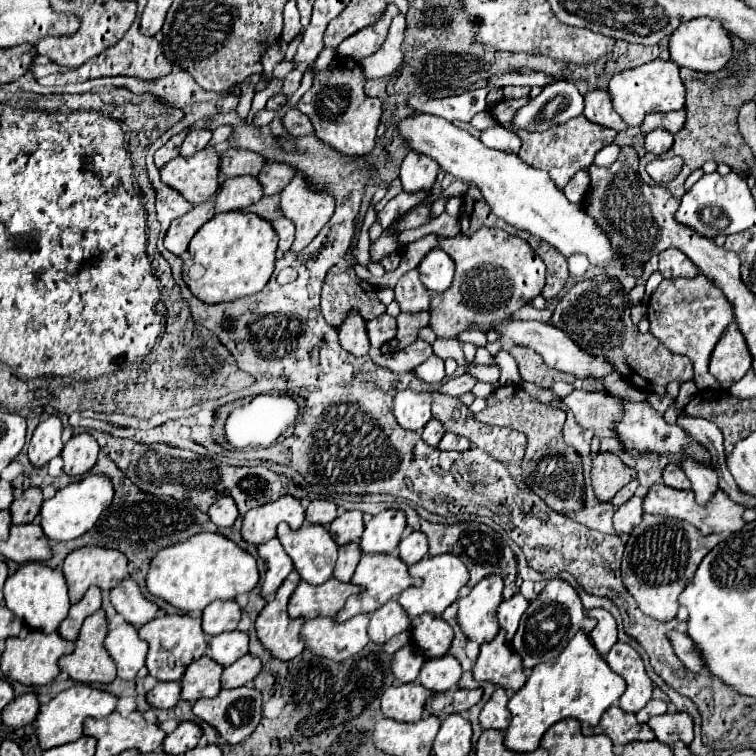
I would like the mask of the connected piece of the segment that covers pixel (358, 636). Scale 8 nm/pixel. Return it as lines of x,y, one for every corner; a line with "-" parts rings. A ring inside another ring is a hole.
368,613
354,615
348,621
338,623
334,617
316,617
304,623
302,639
316,655
332,661
344,661
356,655
370,641
368,637

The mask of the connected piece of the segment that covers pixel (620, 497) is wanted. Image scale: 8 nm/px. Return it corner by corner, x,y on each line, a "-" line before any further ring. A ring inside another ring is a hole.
634,479
634,481
630,481
626,487
622,487
622,489
612,497
612,505
614,505
614,507
620,507
622,503
626,503
626,501
636,493
636,489
638,489
638,481

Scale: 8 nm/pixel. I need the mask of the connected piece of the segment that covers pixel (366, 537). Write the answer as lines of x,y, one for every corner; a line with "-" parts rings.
384,509
366,523
364,535
360,539
360,549
364,553
394,553
402,539
404,529
406,529
404,511

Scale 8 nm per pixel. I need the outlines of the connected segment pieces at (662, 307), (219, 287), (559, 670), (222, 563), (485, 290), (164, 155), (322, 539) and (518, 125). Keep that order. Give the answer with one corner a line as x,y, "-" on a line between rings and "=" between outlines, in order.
702,273
694,279
664,279
648,301
648,321
650,333
660,343
664,343
672,353
686,355
692,361
694,383
698,389
720,389
716,379
708,373
708,361
716,341
720,341
724,329
734,321
734,309
716,283
=
228,211
228,213
216,213
210,221
206,221
196,235
190,241
188,249
188,259
182,267
182,275
190,291
206,301
206,303
222,303
222,301
232,301
238,297
246,297
252,293
258,293
270,279
274,271
274,261
276,261
276,231
272,229
272,223
262,219
256,213
242,213
242,211
=
580,631
566,649
556,657
554,663
540,663
532,669
526,685
516,691
508,709
512,713
510,727
506,729
504,743
508,749
518,753
534,751
540,745
542,735
556,721
574,717
578,721
586,721
590,725
598,725
602,713
616,701
626,689
626,681
610,669
604,657
596,653
592,641
588,641
588,633
=
198,533
158,551
146,577
146,585
152,595
166,599
184,613
204,611
204,607
216,599
236,599
240,593
250,593
256,583
256,559
220,533
=
480,229
474,233
474,237
456,235
450,239
440,237
438,243
456,263
456,275
454,283
448,291
436,293
432,297
432,313
430,313
430,329
436,333
438,339
458,339
458,333
464,329
474,331
490,331
492,325
500,325
500,321
510,319
522,305
530,303
534,297
538,297
544,289
544,261
530,249
530,245
518,237
508,235
502,229
=
190,129
180,131
178,135
174,135
166,145
162,145
162,147
156,151
156,155
154,155
154,163
156,163
158,169
162,169
168,161
172,161
172,159
180,153
180,145
182,145
184,137
188,135
188,131
190,131
=
280,523
278,539
306,583
320,585
332,577
338,545
324,525
304,523
300,529
292,531
288,525
=
558,81
542,89
542,93
536,99
530,99
524,107
520,107
514,113
512,129
524,129
524,131
546,131
554,125
560,125
564,121
570,121
584,113
584,99
578,87
572,81

